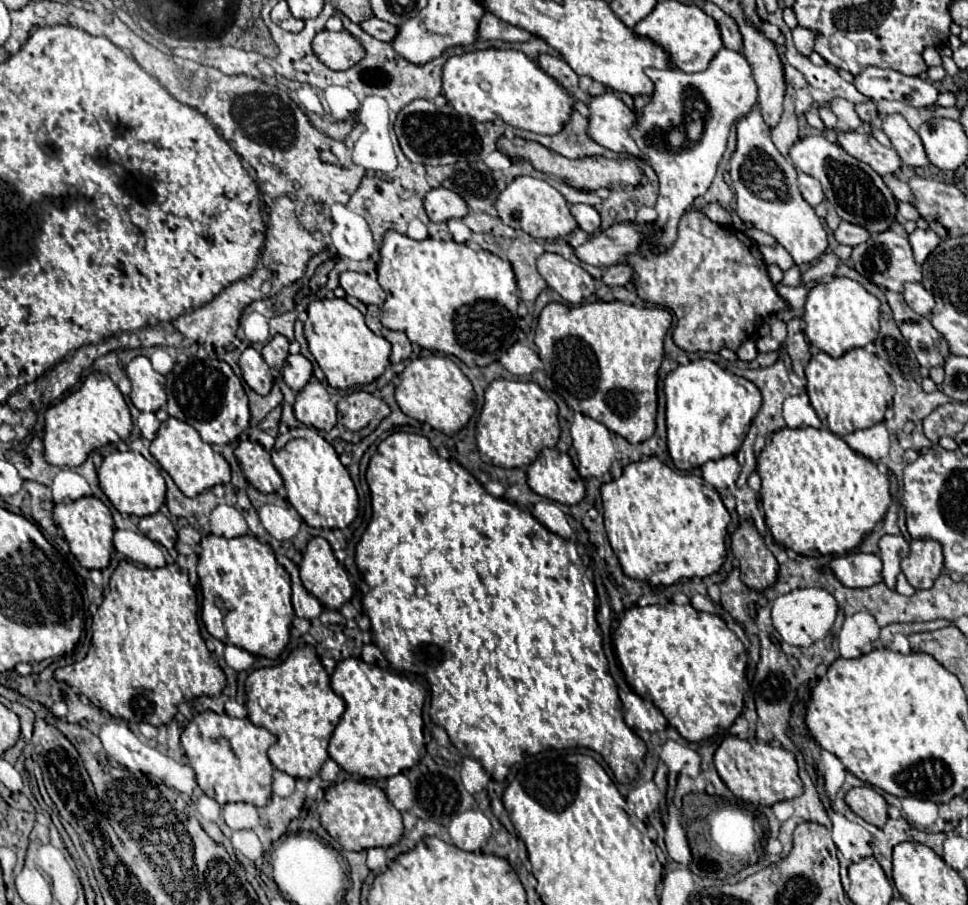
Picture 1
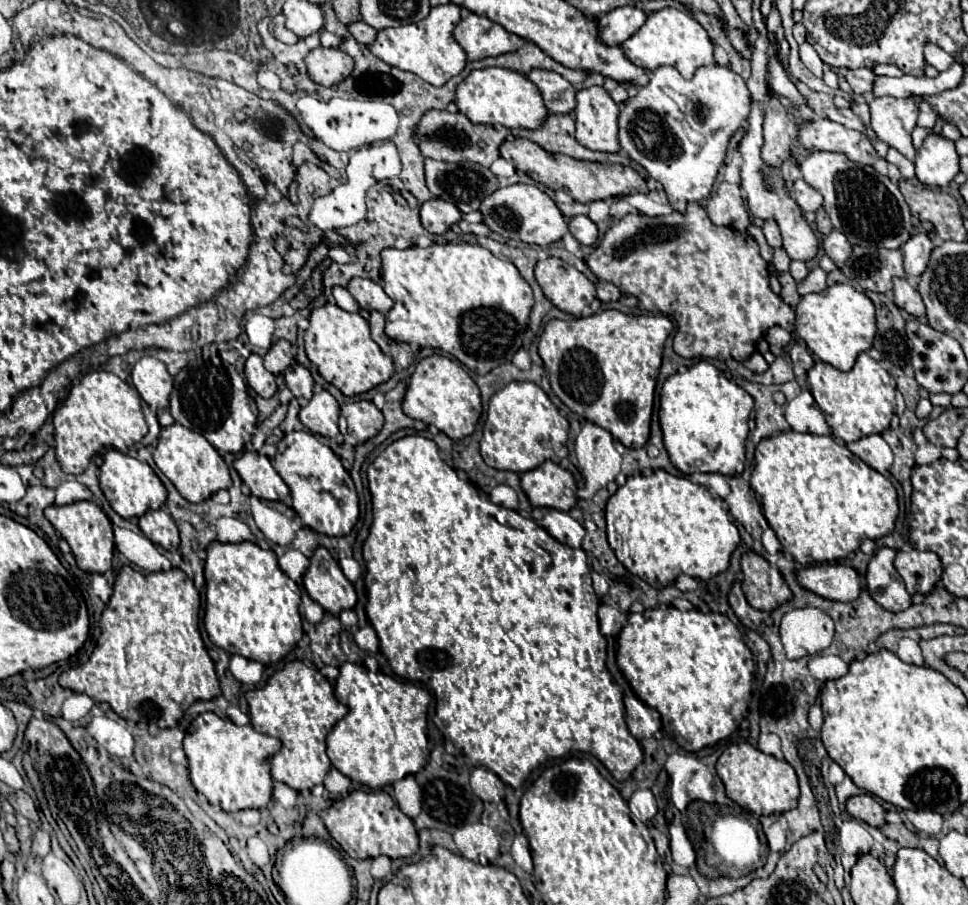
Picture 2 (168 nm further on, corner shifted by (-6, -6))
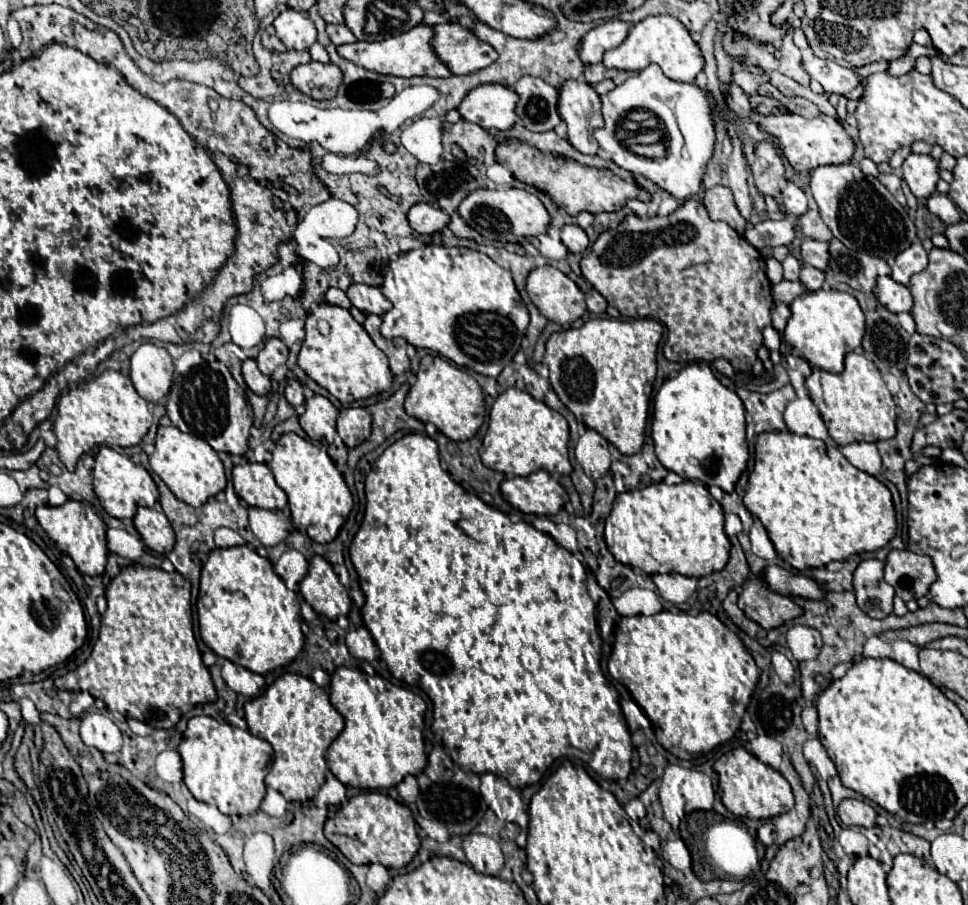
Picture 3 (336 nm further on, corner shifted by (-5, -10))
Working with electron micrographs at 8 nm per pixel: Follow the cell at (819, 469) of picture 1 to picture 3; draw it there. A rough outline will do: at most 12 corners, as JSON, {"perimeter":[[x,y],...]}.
{"perimeter":[[760,433],[744,507],[802,571],[874,553],[892,495],[836,445]]}

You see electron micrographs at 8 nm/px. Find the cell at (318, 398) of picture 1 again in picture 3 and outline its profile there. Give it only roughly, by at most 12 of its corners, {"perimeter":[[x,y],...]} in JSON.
{"perimeter":[[322,395],[306,401],[302,429],[314,441],[336,437],[338,409]]}

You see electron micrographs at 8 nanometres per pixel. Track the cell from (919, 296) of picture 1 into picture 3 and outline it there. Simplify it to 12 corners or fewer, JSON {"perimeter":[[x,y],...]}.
{"perimeter":[[878,277],[876,299],[888,311],[912,309],[910,291]]}

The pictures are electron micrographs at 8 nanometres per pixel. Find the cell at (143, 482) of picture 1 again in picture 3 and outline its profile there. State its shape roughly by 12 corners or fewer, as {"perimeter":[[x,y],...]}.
{"perimeter":[[110,447],[92,469],[104,511],[132,519],[154,507],[150,473]]}

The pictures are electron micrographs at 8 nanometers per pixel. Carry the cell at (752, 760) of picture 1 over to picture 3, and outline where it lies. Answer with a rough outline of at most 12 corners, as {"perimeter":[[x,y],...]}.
{"perimeter":[[744,747],[716,763],[724,807],[770,819],[794,807],[788,781]]}

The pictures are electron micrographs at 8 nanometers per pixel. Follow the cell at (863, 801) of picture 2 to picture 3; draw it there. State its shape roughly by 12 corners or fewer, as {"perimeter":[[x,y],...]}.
{"perimeter":[[842,799],[840,821],[848,827],[874,827],[876,811],[860,799]]}

